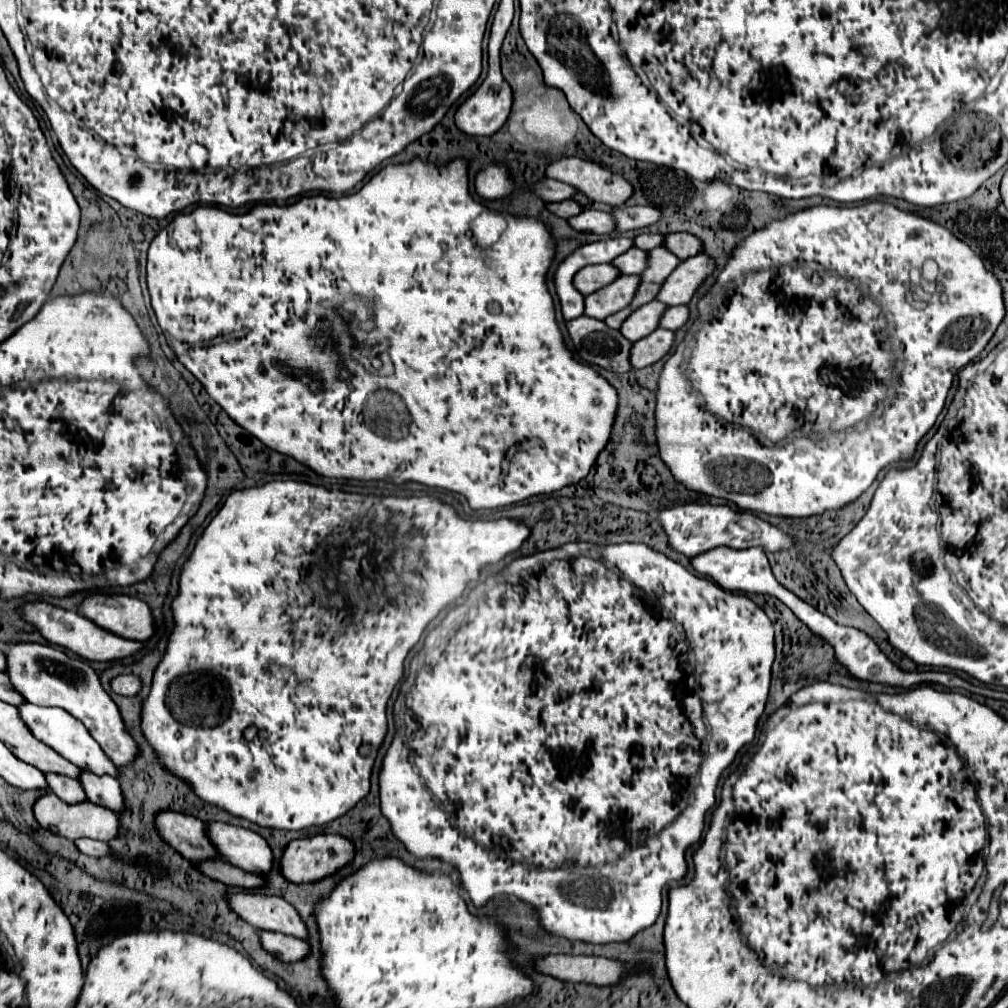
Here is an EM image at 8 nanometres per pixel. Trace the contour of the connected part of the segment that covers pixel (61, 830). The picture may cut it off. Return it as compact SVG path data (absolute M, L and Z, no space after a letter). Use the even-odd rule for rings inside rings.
M45 793L43 797L37 799L37 805L33 805L33 813L39 821L39 825L55 835L67 837L67 839L77 839L77 837L89 837L89 839L99 839L99 841L109 841L117 835L117 815L111 809L105 809L101 805L95 805L91 801L79 801L79 803L63 803L57 795Z

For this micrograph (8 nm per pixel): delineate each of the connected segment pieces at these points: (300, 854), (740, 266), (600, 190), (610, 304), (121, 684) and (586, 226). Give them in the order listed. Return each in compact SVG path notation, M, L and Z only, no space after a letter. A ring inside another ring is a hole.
M313 835L291 841L281 855L281 875L291 883L311 883L323 879L353 859L353 843L341 835Z
M871 201L871 203L859 205L859 207L813 205L813 207L807 207L803 211L791 213L785 219L775 219L773 223L753 231L749 237L741 239L733 247L731 255L727 257L725 267L721 269L721 273L715 281L715 285L711 285L711 289L703 295L703 299L699 299L697 311L699 311L699 315L695 319L697 321L697 335L693 335L693 342L688 345L685 341L685 344L678 345L674 355L671 355L665 361L665 367L661 369L661 375L657 379L655 437L657 437L657 447L659 447L659 455L661 455L663 463L669 467L673 479L677 483L681 483L683 487L687 487L689 491L703 493L703 495L709 495L709 497L721 497L725 501L733 501L733 505L741 511L755 511L755 513L763 511L767 515L783 517L783 519L805 519L805 517L821 515L825 511L841 509L841 507L853 503L863 491L867 491L867 487L877 479L877 473L883 471L887 465L907 463L907 461L913 459L919 441L935 425L937 415L941 413L945 399L947 399L947 393L953 385L955 373L949 371L949 367L953 367L953 363L955 363L955 365L959 365L959 369L963 369L985 349L985 345L991 341L997 327L1005 319L1005 301L1003 301L1001 283L997 281L997 275L989 273L989 269L985 269L981 257L977 257L977 253L973 253L973 249L969 249L969 245L965 245L961 239L953 237L953 233L949 229L945 229L943 225L939 225L931 219L903 211L903 209L899 209L891 203ZM925 259L935 259L937 263L941 263L939 265L941 269L949 269L949 273L951 273L951 277L945 279L945 293L947 293L947 301L949 301L945 305L937 303L937 301L927 303L927 301L913 295L909 271L911 271L911 267L921 267ZM857 283L863 289L871 291L875 301L873 301L873 297L869 297L869 293L859 291ZM893 366L899 373L899 379L901 379L899 389L897 389L899 397L889 398L885 407L883 407L887 385L897 375L893 371ZM879 409L885 409L885 411L883 411L881 419L875 419L871 423L871 431L863 433L865 439L841 439L839 443L835 439L827 439L827 437L831 437L831 433L835 433L835 435L841 433L843 437L845 437L845 433L853 433L851 431L853 427L861 425L869 415L873 415ZM753 433L763 435L773 445L763 447L755 439Z
M563 157L553 161L545 169L545 175L573 185L591 201L607 203L611 207L623 207L633 193L631 185L621 175L615 175L601 165L579 157Z
M621 275L613 285L607 285L605 289L599 289L597 293L591 293L585 297L585 313L593 319L603 319L619 309L627 307L635 295L635 289L639 285L637 275Z
M117 675L111 679L111 689L119 695L137 695L141 689L141 679L135 675Z
M587 209L587 211L579 213L577 217L571 217L569 225L575 231L587 231L587 233L595 233L595 235L607 235L607 233L613 231L615 223L613 223L613 217L609 213Z

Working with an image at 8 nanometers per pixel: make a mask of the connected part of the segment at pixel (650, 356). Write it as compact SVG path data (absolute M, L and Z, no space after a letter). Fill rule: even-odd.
M655 329L651 335L633 343L633 349L629 353L633 369L641 369L659 361L671 349L671 343L673 343L673 331L667 329Z

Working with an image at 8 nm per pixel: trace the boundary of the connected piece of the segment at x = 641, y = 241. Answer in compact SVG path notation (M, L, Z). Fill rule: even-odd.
M641 233L633 239L635 247L647 251L647 249L653 249L653 247L659 247L663 243L663 237L661 235L651 235L651 233Z

